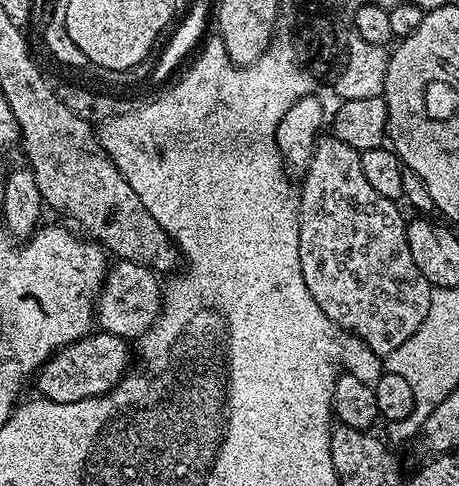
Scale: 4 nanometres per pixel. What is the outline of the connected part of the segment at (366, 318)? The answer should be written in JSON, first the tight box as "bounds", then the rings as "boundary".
{"bounds":[299,135,433,355],"boundary":[[[332,135],[324,137],[322,136],[314,144],[311,159],[303,170],[305,178],[302,179],[301,185],[299,181],[299,267],[303,271],[303,283],[307,283],[307,291],[311,291],[311,299],[319,303],[319,311],[323,311],[327,319],[331,319],[341,329],[353,333],[359,339],[363,339],[363,343],[367,343],[371,351],[375,351],[378,355],[387,355],[395,351],[395,347],[403,347],[403,343],[407,343],[407,339],[411,339],[411,335],[419,331],[423,319],[427,319],[433,289],[427,283],[427,279],[423,279],[419,267],[415,267],[415,259],[411,259],[411,247],[407,247],[405,234],[407,221],[406,218],[401,218],[401,213],[397,210],[398,202],[375,191],[370,174],[368,172],[365,174],[365,165],[361,162],[362,154],[355,147],[343,143],[338,137]]]}

